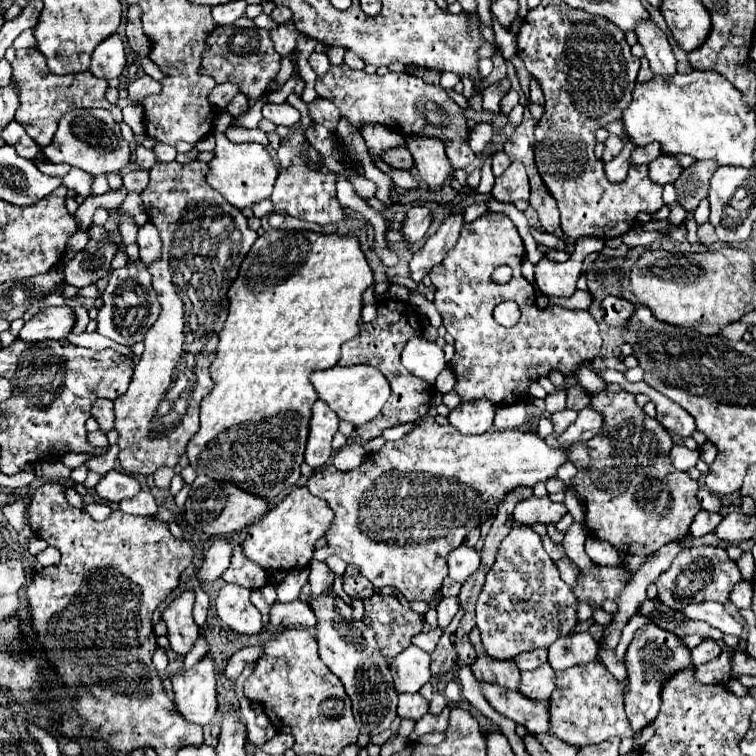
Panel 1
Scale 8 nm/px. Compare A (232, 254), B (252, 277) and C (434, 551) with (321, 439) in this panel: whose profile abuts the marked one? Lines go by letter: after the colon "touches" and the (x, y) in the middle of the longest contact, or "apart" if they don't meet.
A: apart
B: touches (308, 429)
C: touches (321, 466)

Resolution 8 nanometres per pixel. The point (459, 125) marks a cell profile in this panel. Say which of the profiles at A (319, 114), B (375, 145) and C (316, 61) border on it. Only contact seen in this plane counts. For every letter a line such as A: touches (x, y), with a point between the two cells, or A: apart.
A: touches (332, 102)
B: touches (383, 124)
C: touches (325, 73)

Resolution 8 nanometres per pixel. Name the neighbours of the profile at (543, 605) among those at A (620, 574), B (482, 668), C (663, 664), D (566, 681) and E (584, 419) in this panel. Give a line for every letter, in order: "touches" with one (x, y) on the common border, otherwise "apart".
A: touches (574, 593)
B: touches (485, 648)
C: apart
D: apart
E: apart

